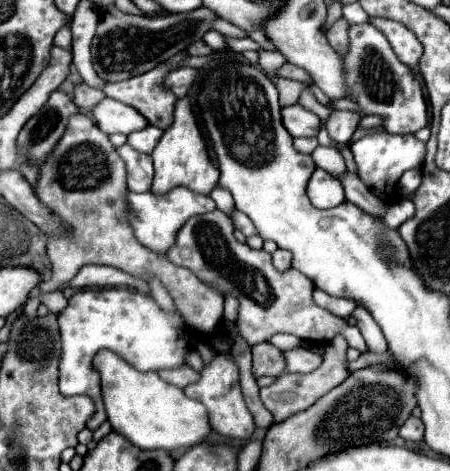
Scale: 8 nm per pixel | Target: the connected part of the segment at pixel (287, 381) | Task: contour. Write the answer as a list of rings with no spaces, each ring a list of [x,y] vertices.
[[[336,336],[334,340],[330,340],[330,344],[326,344],[324,364],[320,364],[320,368],[316,368],[310,374],[290,374],[290,372],[284,372],[280,378],[276,378],[274,384],[270,384],[266,388],[260,388],[262,404],[272,412],[274,422],[282,422],[288,416],[310,408],[318,398],[328,394],[332,388],[336,388],[338,384],[342,384],[350,376],[350,372],[346,370],[346,348],[348,348],[346,338],[344,336]]]

